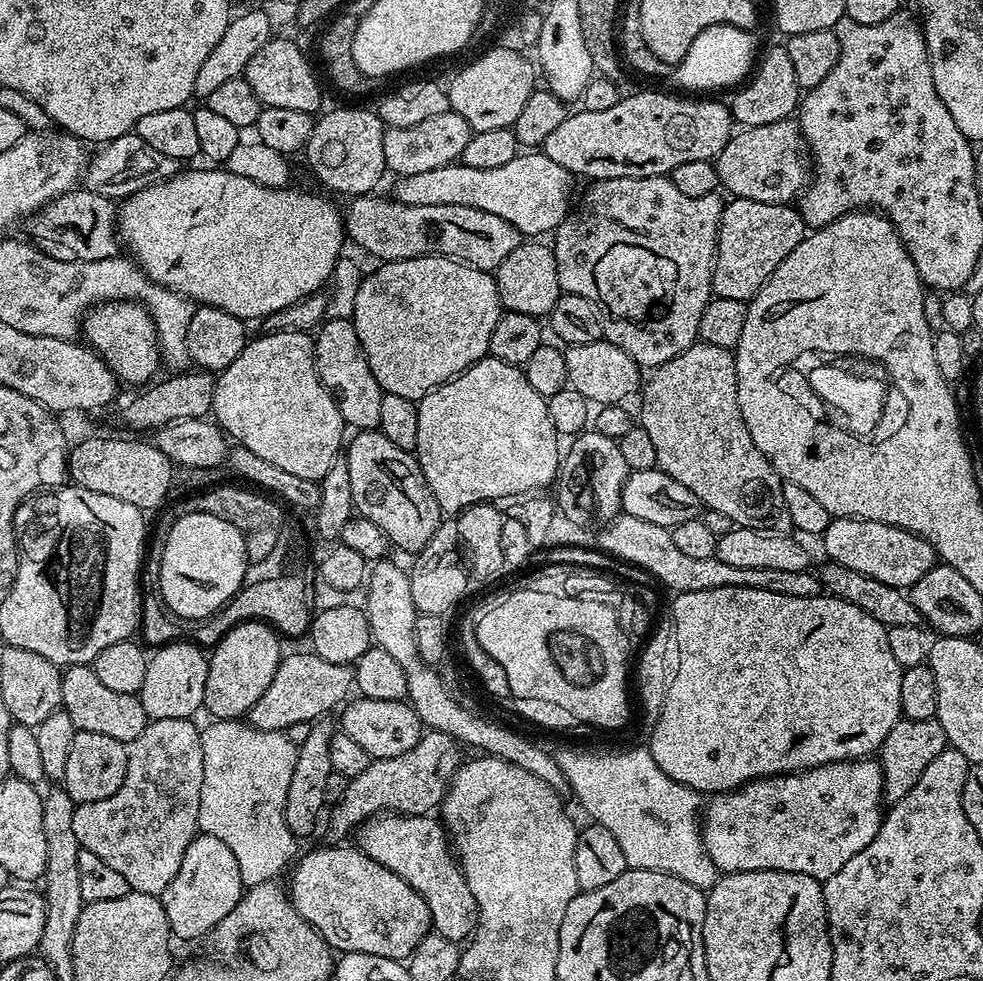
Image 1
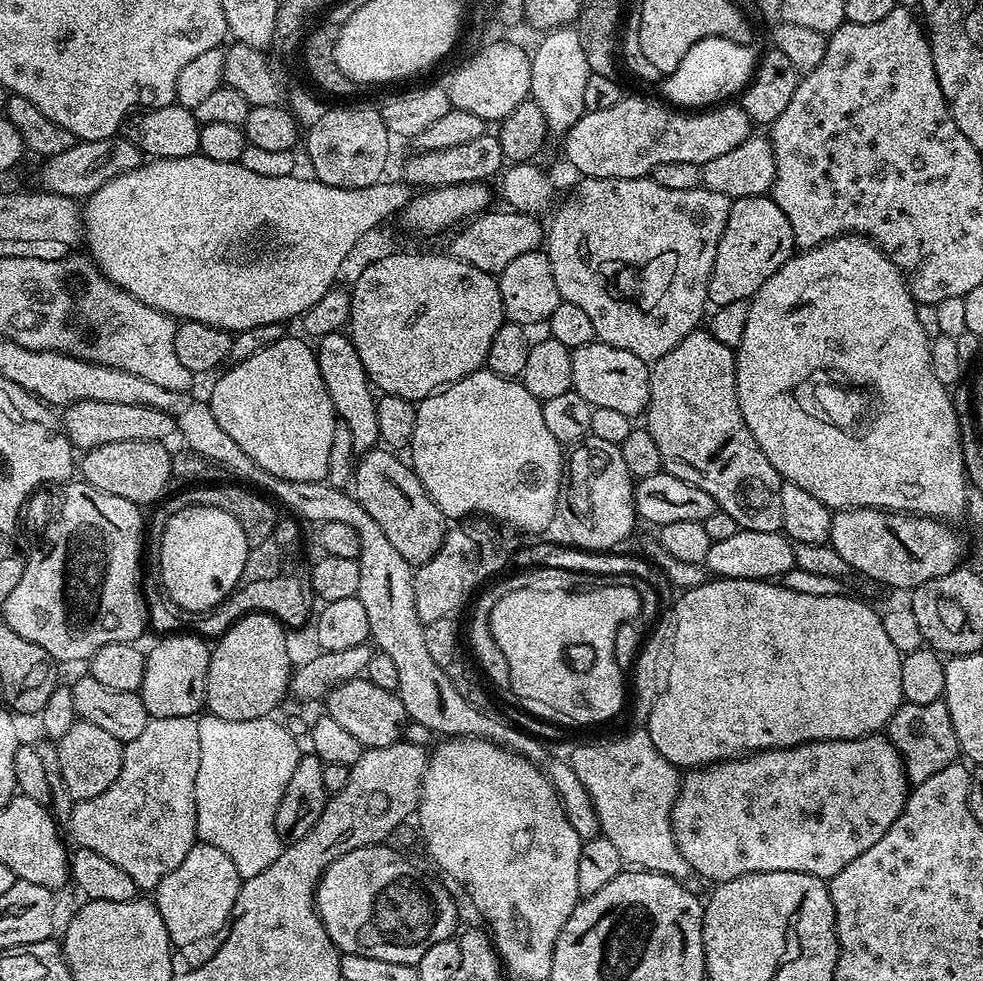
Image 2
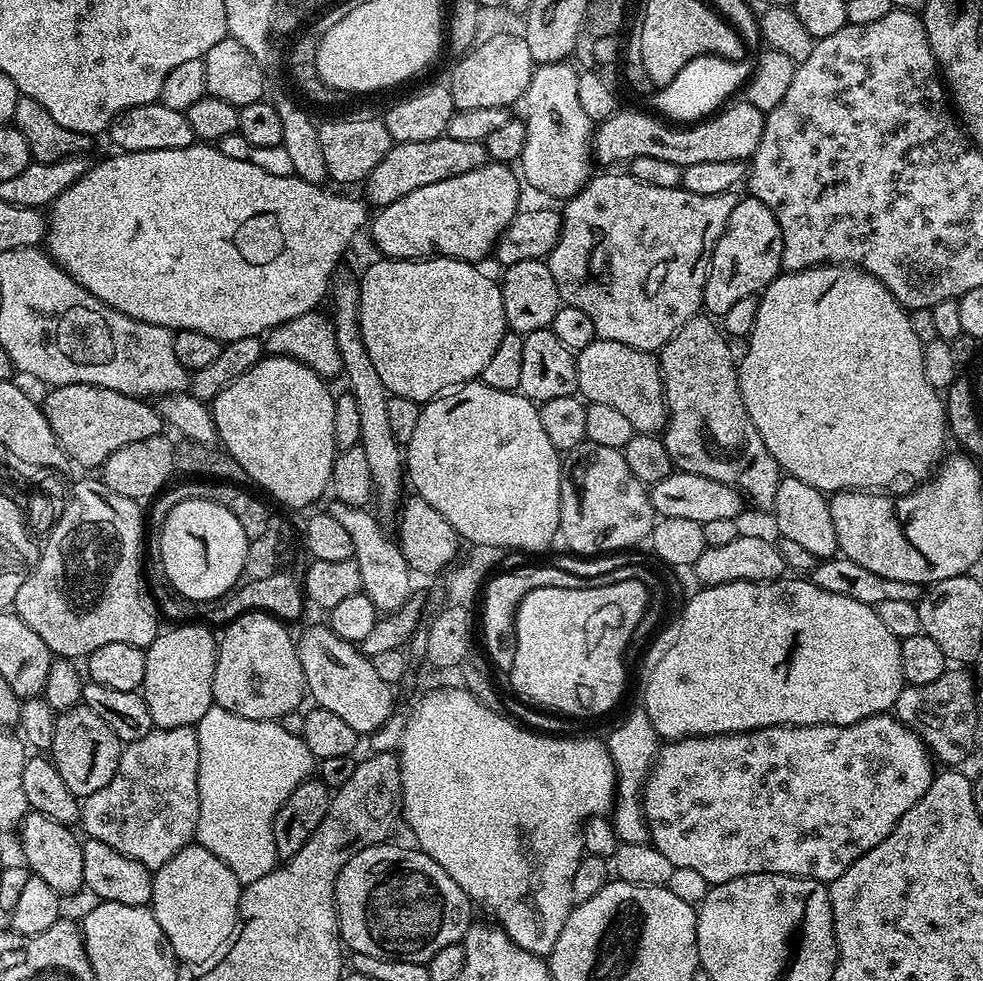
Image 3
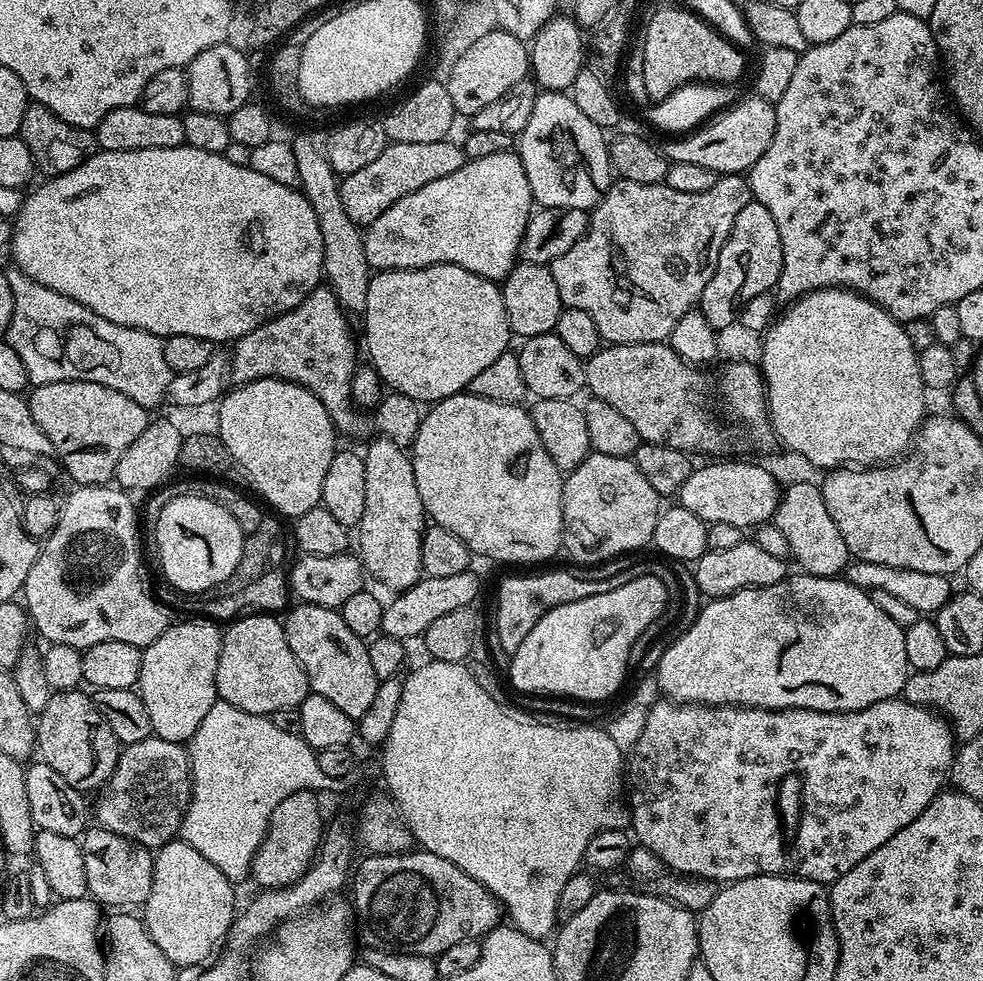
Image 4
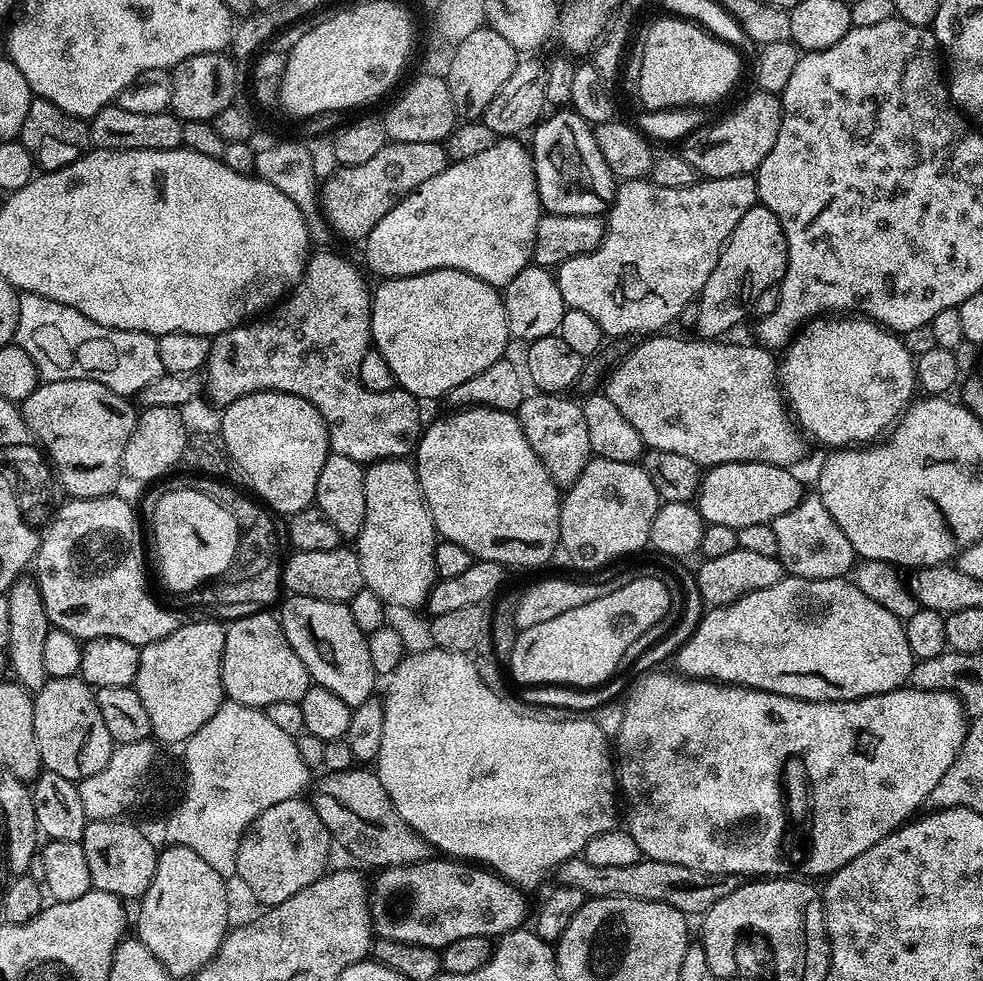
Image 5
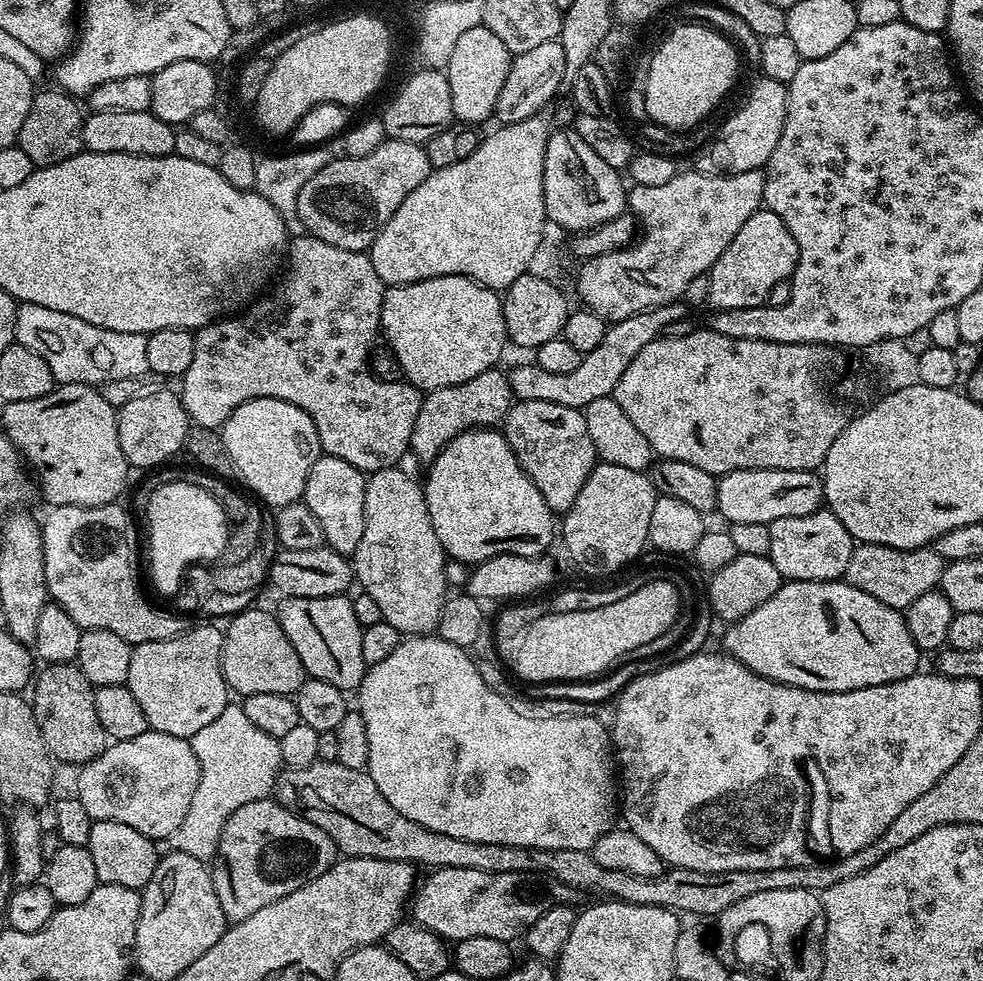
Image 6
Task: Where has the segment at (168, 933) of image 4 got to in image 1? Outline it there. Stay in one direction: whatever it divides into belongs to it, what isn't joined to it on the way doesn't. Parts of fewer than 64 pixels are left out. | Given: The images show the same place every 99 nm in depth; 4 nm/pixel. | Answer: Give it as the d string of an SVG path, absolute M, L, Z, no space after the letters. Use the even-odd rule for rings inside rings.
M198 834L186 846L186 854L182 858L182 866L178 866L178 874L174 874L174 882L166 886L162 894L168 928L173 937L180 940L196 940L199 936L211 933L238 906L240 897L244 895L246 886L240 877L238 862L234 854L230 854L230 846L225 846L219 838Z

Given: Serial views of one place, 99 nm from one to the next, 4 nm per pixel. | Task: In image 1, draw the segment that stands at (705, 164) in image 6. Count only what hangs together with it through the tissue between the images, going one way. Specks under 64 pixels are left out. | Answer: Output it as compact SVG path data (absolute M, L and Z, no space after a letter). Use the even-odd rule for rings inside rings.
M636 92L633 96L625 95L610 110L583 110L573 111L567 118L557 126L546 142L542 145L542 151L546 158L558 162L562 170L571 172L573 177L589 176L589 181L609 180L610 178L650 178L651 176L668 176L674 170L674 166L682 166L682 162L698 162L699 160L715 161L716 155L726 146L726 142L731 140L734 135L734 121L732 109L727 103L719 104L716 98L685 98L683 95L671 96L668 92Z

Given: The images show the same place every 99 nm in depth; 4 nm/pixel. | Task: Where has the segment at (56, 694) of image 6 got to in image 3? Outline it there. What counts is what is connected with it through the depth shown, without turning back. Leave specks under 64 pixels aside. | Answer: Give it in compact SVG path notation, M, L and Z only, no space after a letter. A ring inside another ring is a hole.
M83 704L57 715L50 758L66 786L77 798L96 793L110 782L122 752L123 743L110 726Z

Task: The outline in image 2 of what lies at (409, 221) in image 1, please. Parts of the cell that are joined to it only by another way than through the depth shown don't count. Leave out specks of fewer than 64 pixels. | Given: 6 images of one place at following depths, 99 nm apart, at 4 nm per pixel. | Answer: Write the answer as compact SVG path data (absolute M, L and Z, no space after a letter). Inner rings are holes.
M485 210L472 217L463 226L457 227L451 233L452 241L449 242L447 251L457 260L466 262L483 272L499 274L503 268L514 258L522 254L530 254L537 251L545 243L546 228L539 224L535 215L515 210L503 210L504 212L492 212Z

